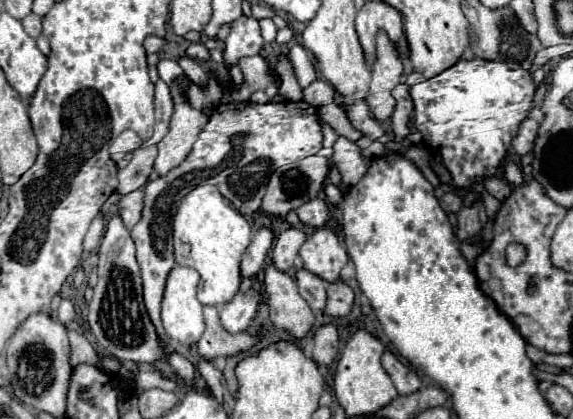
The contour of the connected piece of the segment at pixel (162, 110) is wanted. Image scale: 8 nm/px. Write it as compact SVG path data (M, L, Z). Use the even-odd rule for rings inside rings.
M159 79L155 83L155 135L151 139L147 139L145 145L149 145L149 143L155 145L157 141L161 141L167 135L171 115L173 115L171 87Z

